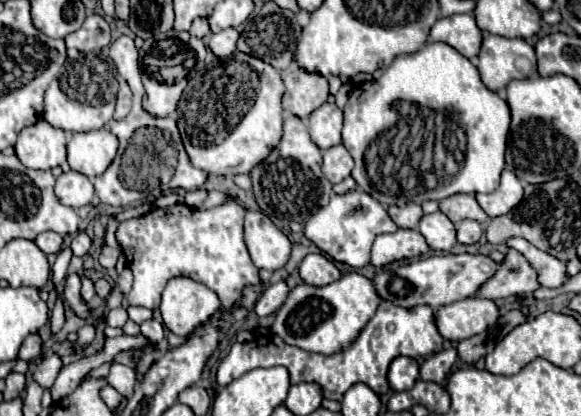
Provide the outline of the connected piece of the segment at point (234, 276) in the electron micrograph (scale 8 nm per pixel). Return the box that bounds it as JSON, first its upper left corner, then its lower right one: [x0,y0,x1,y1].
[116,196,262,310]

